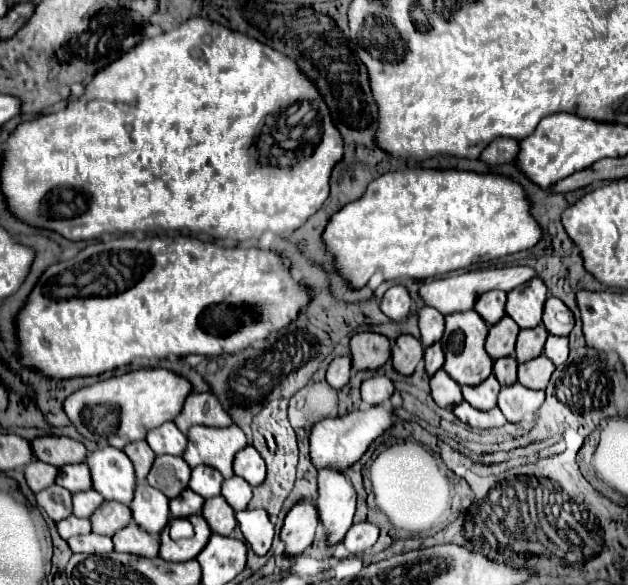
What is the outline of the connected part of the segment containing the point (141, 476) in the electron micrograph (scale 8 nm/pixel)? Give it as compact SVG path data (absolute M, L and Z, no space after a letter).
M134 441L134 443L128 443L124 447L124 453L128 455L128 459L132 461L134 465L134 471L136 471L136 479L138 483L144 483L146 481L146 475L154 463L154 451L148 447L146 441Z

